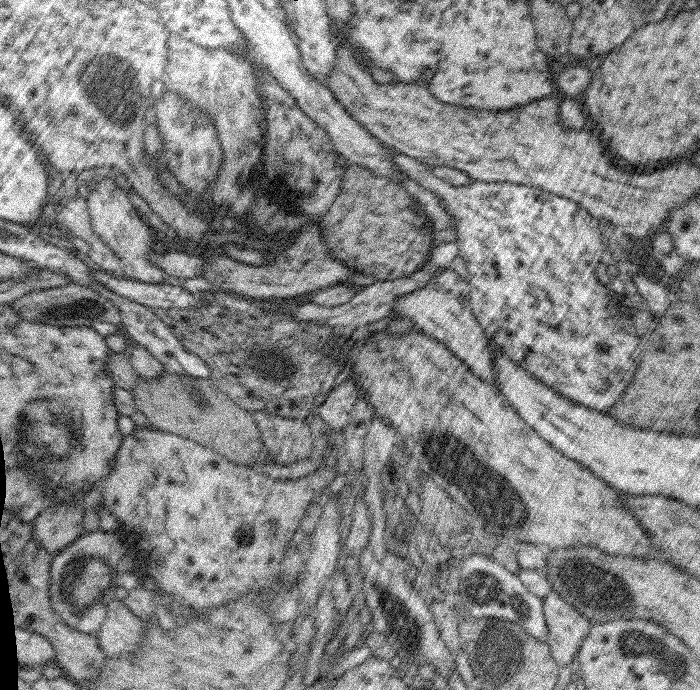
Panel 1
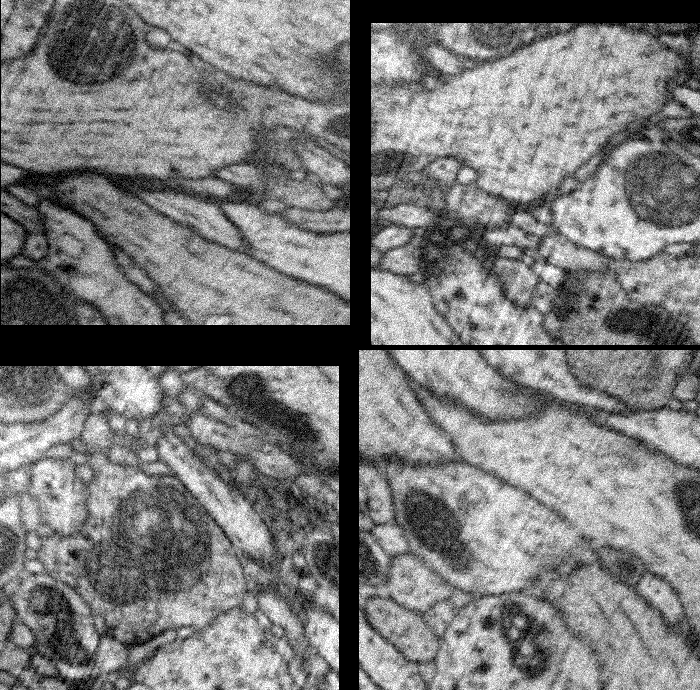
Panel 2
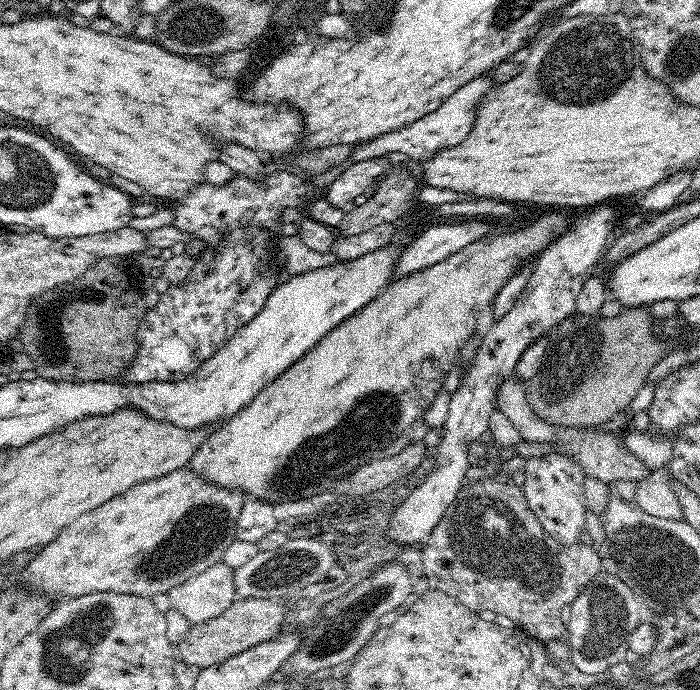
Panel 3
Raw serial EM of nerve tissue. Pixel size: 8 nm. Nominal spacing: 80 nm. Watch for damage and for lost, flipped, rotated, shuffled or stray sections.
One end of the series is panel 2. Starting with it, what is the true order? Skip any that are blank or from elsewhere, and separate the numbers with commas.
2, 3, 1

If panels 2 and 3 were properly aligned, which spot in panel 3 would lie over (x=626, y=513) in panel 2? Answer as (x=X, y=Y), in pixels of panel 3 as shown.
(x=50, y=493)

